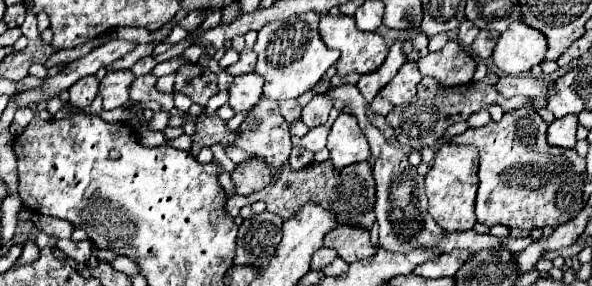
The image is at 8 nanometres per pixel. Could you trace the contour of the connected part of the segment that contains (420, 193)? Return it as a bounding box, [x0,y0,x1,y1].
[332,84,500,254]

